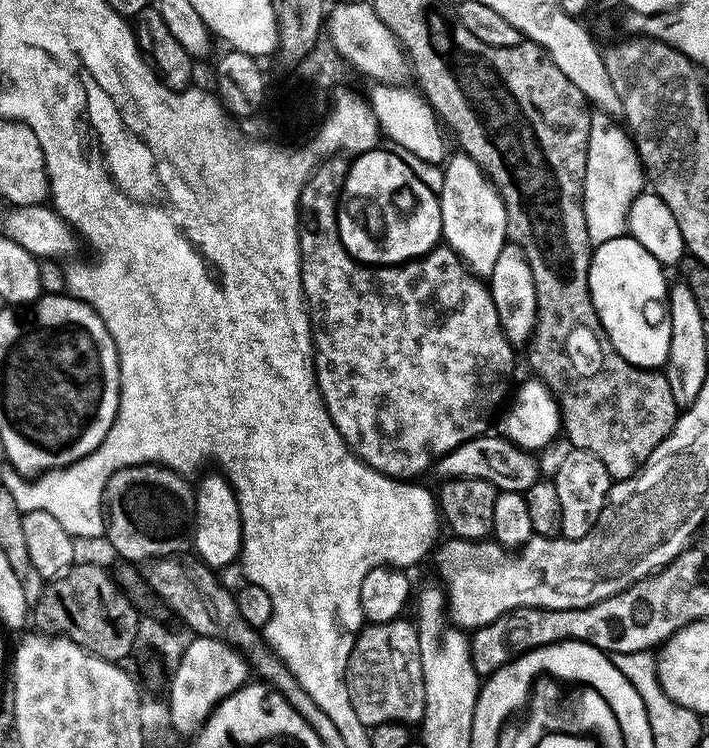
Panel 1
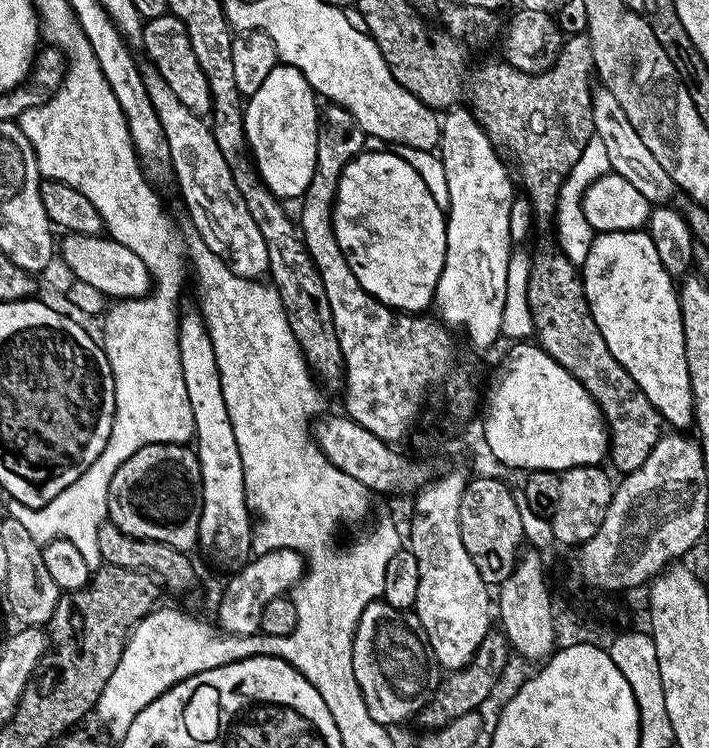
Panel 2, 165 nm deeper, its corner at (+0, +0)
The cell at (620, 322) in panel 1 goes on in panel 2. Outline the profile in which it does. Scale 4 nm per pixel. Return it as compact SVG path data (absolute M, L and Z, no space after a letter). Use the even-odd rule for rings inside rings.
M647 231L634 232L601 232L593 235L592 245L582 265L584 293L588 299L588 308L592 312L594 322L606 338L606 346L610 354L620 365L642 386L642 394L650 398L650 402L660 412L661 421L665 425L673 424L673 429L684 430L693 423L692 383L686 358L686 342L684 327L680 313L680 297L673 277L668 275L662 266L662 258L658 258L658 250L654 250L654 242Z

